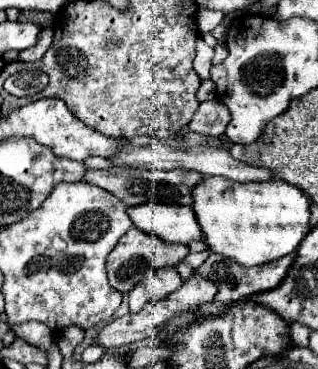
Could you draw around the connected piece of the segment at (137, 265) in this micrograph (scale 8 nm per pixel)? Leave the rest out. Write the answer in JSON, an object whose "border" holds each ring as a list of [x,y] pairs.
{"border":[[[131,227],[119,239],[119,243],[113,247],[113,251],[107,257],[109,283],[111,283],[113,289],[117,289],[121,293],[127,293],[145,277],[145,271],[153,271],[155,267],[177,265],[187,255],[189,255],[189,247],[187,245],[171,245],[171,243],[165,243],[165,241],[157,239],[155,235],[145,235],[145,231],[137,231],[135,227]]]}

